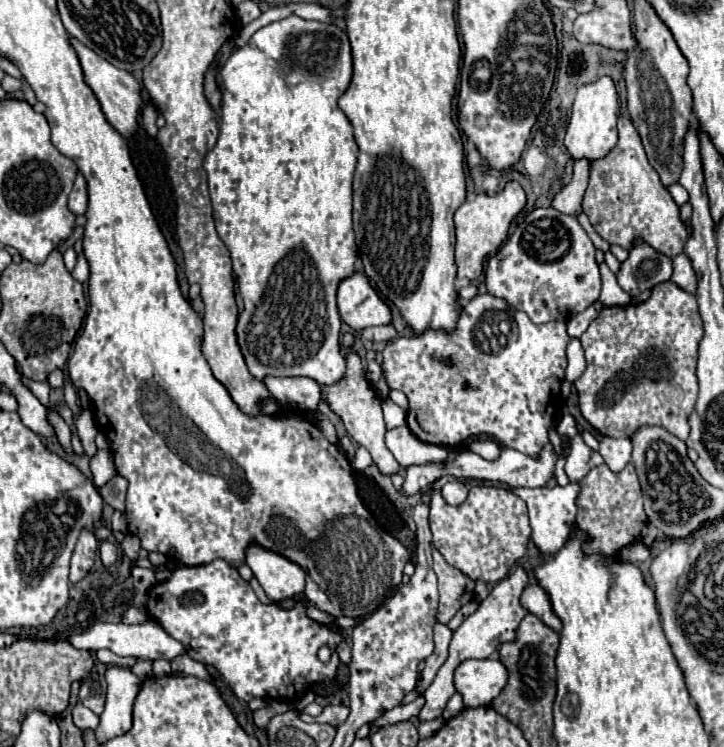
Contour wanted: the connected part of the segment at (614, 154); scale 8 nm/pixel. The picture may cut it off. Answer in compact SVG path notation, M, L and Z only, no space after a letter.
M621 115L617 121L619 143L603 159L593 163L589 173L589 187L583 199L583 213L589 217L595 231L607 241L625 249L631 247L635 237L643 237L651 247L669 255L671 259L683 253L685 241L689 241L687 225L679 217L679 205L661 185L657 171L649 165L641 145L641 137L631 119Z

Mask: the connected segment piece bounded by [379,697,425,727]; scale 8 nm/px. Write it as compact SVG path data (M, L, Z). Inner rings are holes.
M417 697L413 703L405 703L405 705L401 703L401 705L393 707L391 711L383 713L381 719L379 719L379 725L381 725L381 727L385 727L385 725L397 725L397 723L401 723L401 721L413 719L413 717L419 713L419 709L421 709L423 703L425 703L423 697Z

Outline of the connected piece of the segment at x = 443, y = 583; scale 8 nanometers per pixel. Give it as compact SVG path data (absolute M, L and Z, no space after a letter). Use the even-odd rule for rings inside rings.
M437 549L433 553L433 571L439 581L437 621L447 623L461 605L475 599L475 581L457 567L451 567Z

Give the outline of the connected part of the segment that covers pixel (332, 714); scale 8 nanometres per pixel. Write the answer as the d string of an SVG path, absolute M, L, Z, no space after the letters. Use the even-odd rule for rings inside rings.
M327 705L323 709L323 713L319 717L315 717L317 723L329 723L333 727L339 727L341 723L345 723L349 717L349 707L345 705Z

